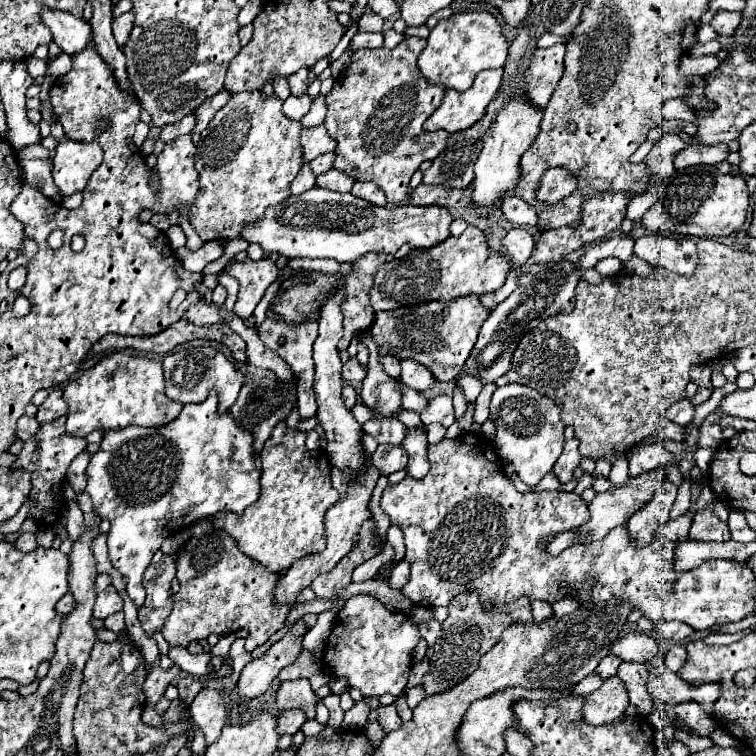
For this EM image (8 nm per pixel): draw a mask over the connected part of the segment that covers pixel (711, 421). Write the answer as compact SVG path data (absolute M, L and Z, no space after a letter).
M716 414L706 416L704 424L700 426L696 448L716 448L722 442L722 430L720 430L718 422L720 422L720 416L716 416Z

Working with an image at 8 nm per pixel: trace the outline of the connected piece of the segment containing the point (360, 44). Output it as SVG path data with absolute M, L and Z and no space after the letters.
M358 32L352 42L350 42L350 48L352 50L360 50L360 48L382 48L384 46L384 34L378 32L378 34L362 34Z

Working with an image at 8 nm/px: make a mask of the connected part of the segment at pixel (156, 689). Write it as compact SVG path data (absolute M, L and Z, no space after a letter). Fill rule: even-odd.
M160 666L158 668L148 668L148 678L144 682L144 694L146 694L146 702L148 706L154 706L166 692L168 684L172 680L176 680L180 676L180 668L178 666L172 666L170 670L162 670Z

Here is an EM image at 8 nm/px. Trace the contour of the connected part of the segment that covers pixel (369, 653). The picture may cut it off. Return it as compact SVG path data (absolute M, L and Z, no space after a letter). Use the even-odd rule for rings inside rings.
M352 596L344 602L334 622L332 634L324 650L324 664L332 676L346 678L352 688L358 688L362 696L398 696L404 692L408 674L412 668L412 652L418 644L418 628L402 612L384 608L372 596Z

